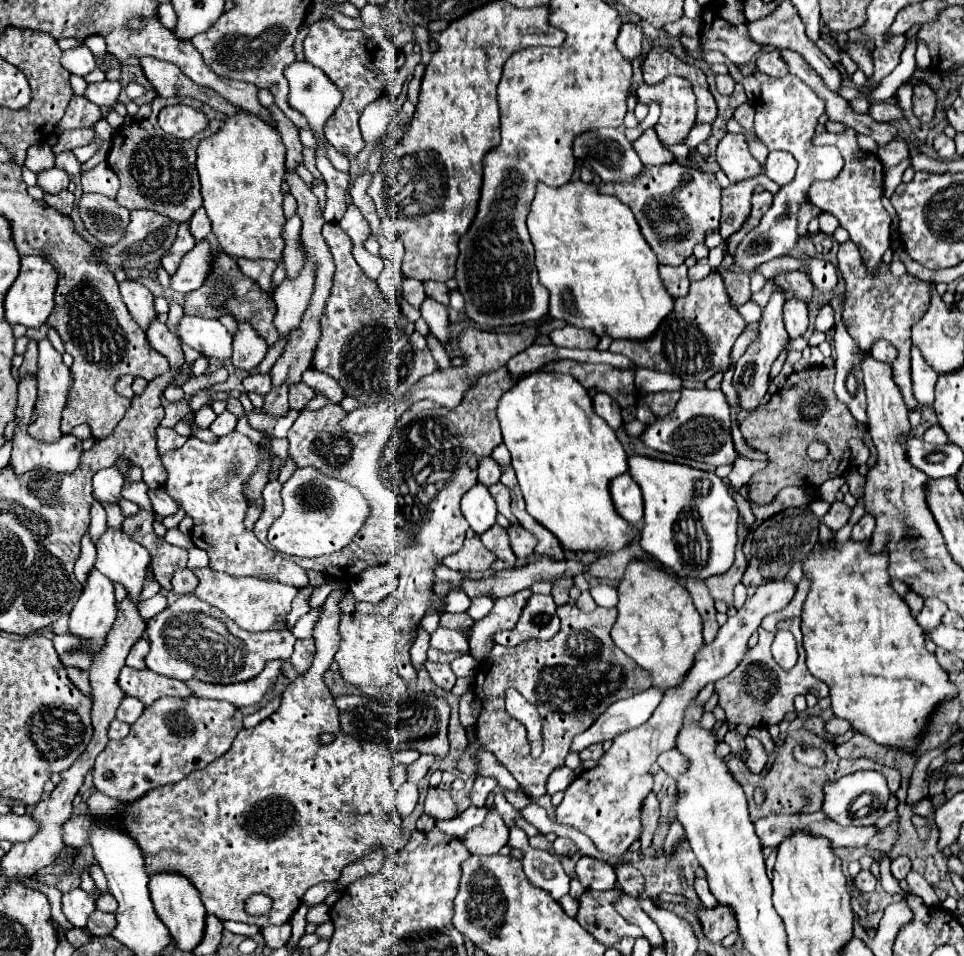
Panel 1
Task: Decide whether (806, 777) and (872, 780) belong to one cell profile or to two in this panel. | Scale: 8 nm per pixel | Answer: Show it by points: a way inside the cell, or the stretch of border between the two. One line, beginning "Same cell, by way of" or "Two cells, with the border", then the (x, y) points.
Two cells, with the border (822, 811), (825, 801), (825, 786), (859, 770), (878, 770), (882, 772), (886, 776), (889, 790), (892, 793)

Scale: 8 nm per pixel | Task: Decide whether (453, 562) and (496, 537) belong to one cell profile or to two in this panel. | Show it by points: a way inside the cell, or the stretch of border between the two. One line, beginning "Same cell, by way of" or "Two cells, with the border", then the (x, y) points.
Two cells, with the border (480, 535), (481, 542), (491, 552), (493, 552), (495, 556), (498, 556), (498, 558)

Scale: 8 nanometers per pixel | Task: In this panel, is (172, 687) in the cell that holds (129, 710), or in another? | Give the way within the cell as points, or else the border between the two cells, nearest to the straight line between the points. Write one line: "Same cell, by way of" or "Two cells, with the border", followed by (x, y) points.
Two cells, with the border (126, 697), (135, 697), (137, 698), (137, 700), (140, 700), (146, 707)

